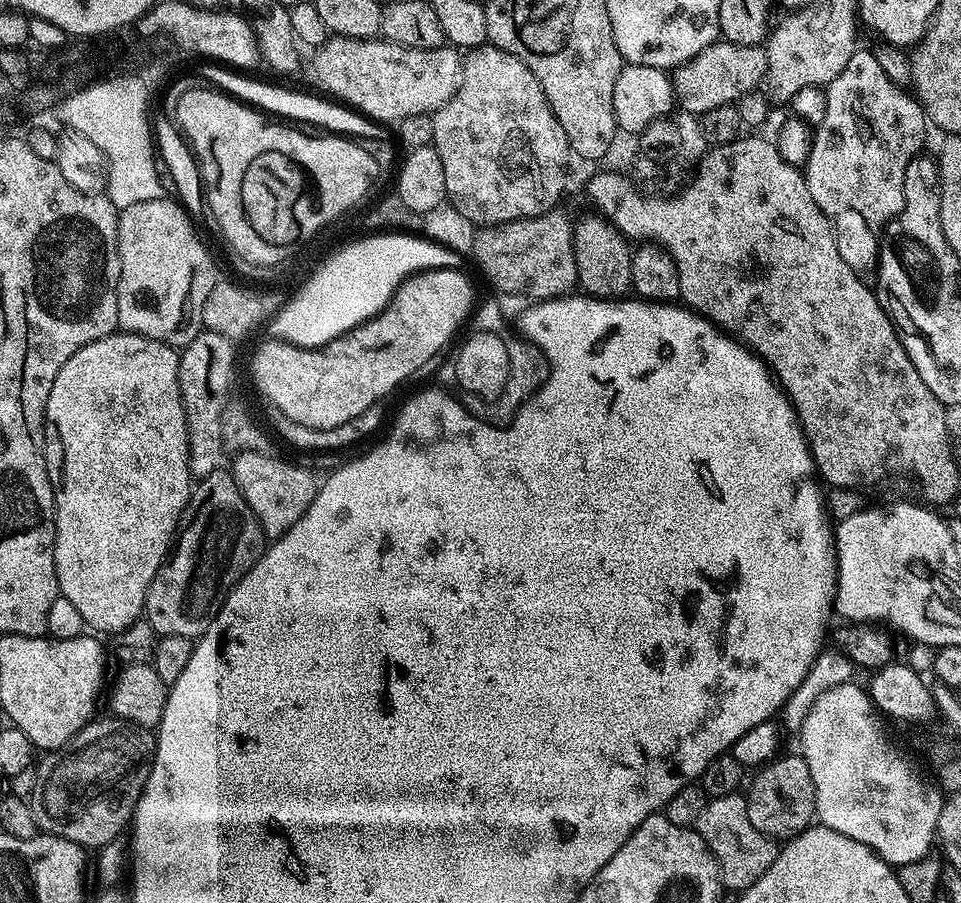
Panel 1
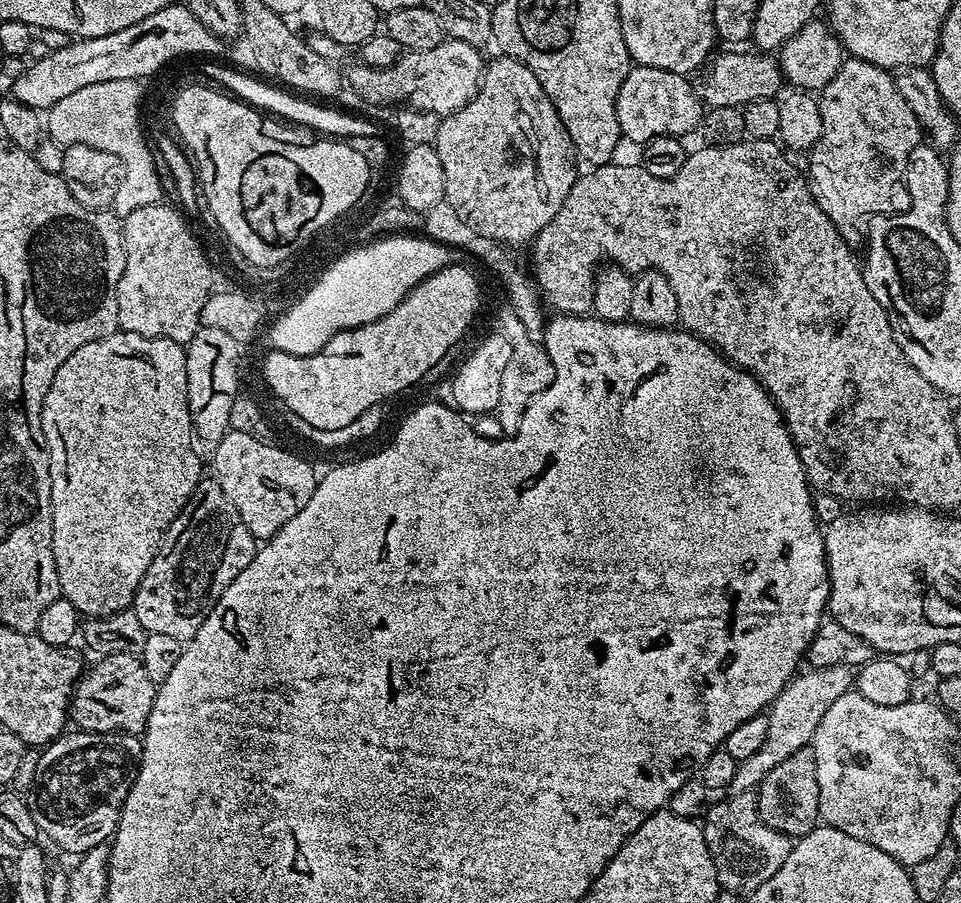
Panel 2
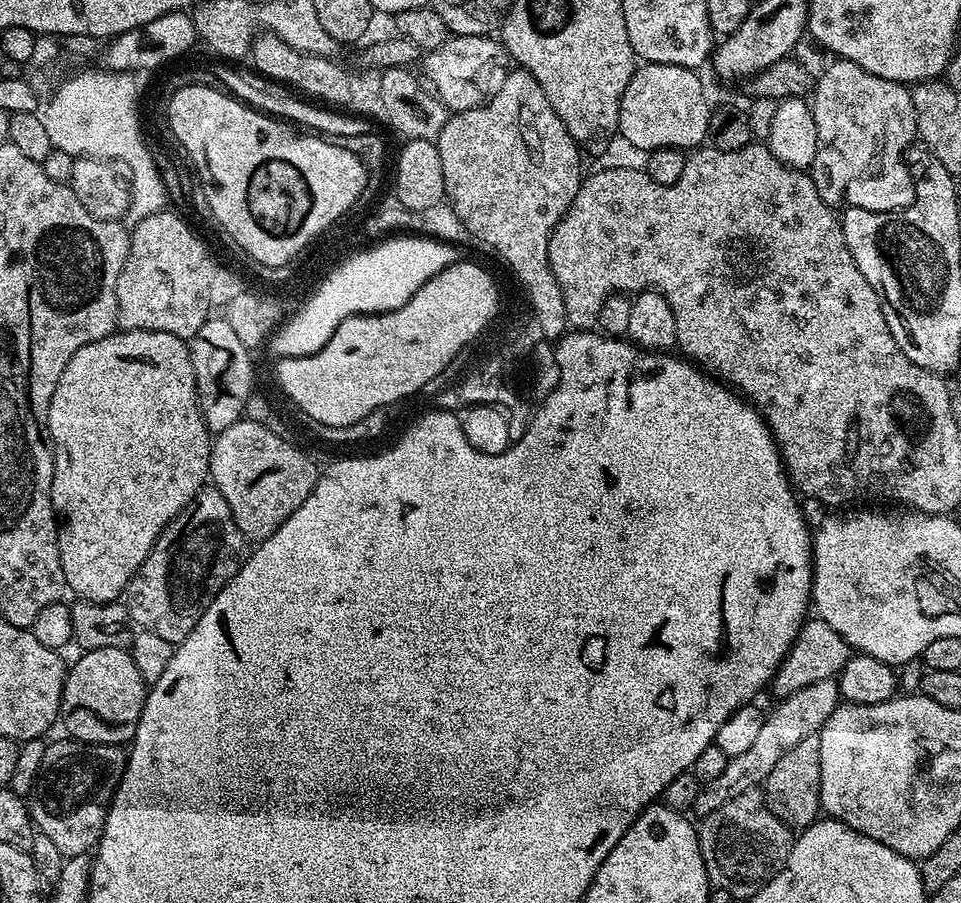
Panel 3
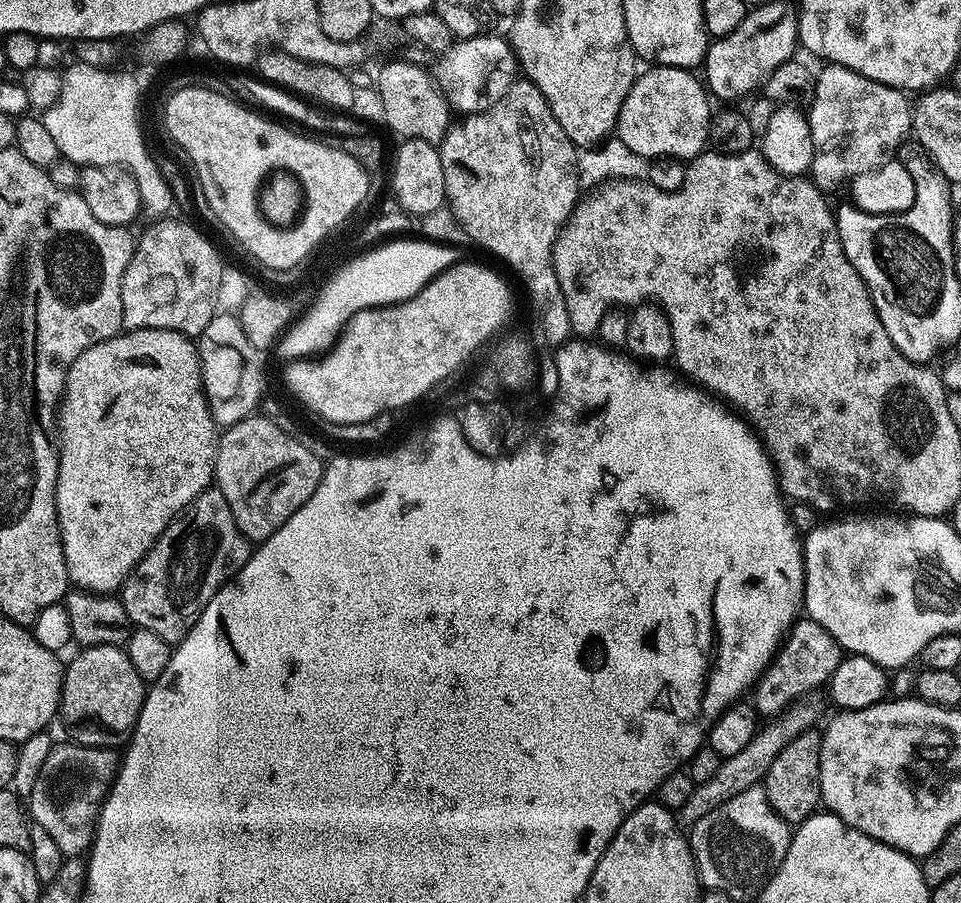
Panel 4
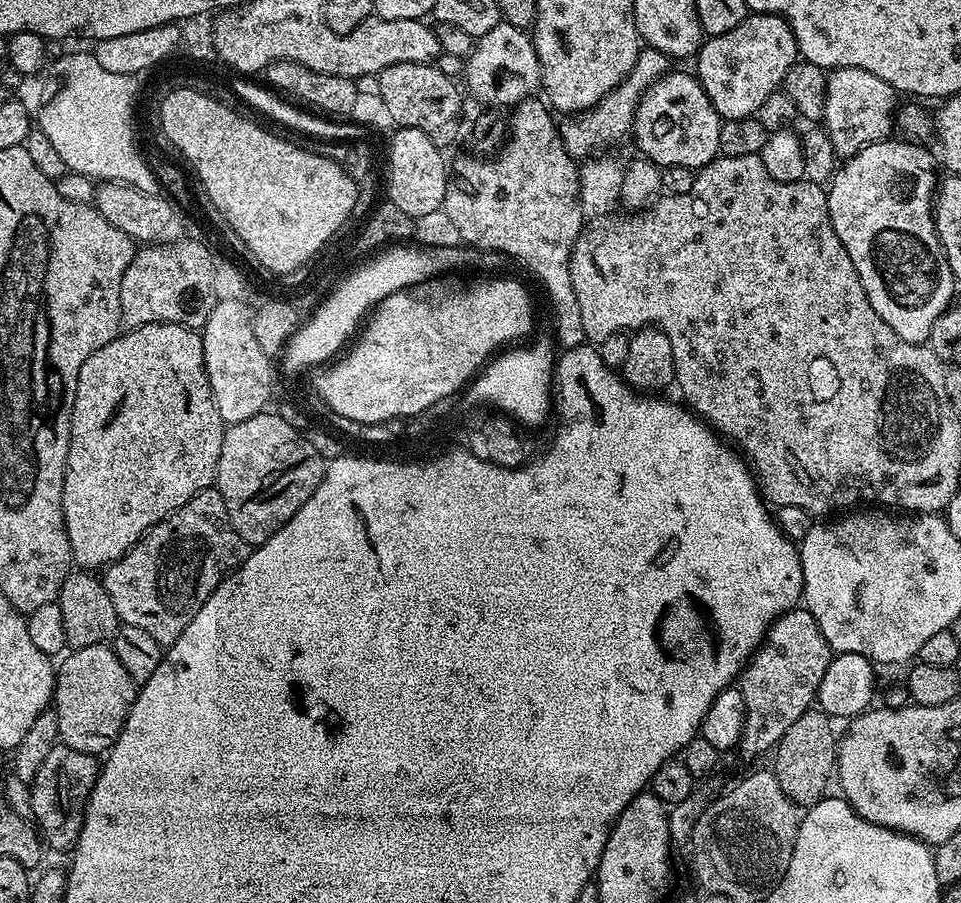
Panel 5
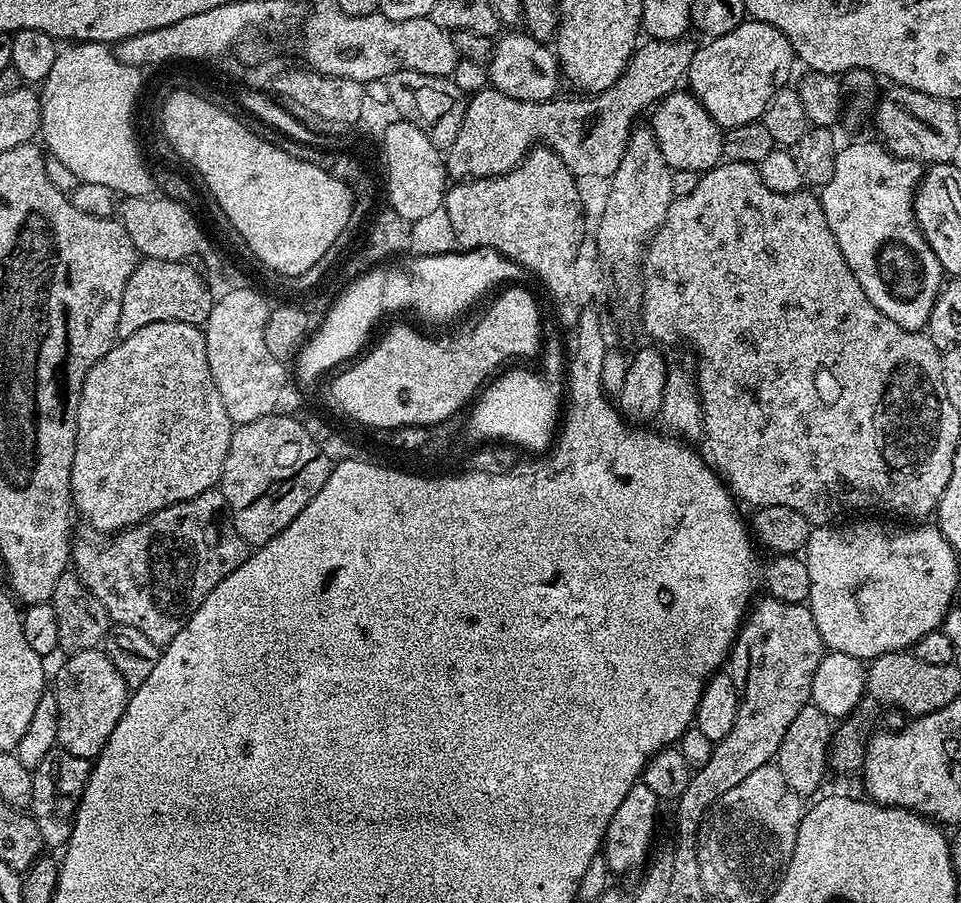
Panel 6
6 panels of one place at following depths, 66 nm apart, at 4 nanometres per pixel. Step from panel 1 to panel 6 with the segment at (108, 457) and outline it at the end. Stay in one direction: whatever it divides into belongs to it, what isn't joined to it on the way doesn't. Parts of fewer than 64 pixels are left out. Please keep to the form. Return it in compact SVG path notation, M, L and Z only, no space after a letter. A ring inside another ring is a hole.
M154 322L150 326L142 326L142 330L134 330L130 338L113 344L109 352L86 374L86 382L82 382L72 467L72 503L75 511L84 515L85 522L94 531L115 534L141 524L146 517L153 516L166 506L186 502L198 494L215 489L219 485L222 466L230 450L233 427L230 414L226 414L226 406L222 406L222 394L218 394L218 386L214 386L210 362L206 358L206 338L197 325L186 322Z

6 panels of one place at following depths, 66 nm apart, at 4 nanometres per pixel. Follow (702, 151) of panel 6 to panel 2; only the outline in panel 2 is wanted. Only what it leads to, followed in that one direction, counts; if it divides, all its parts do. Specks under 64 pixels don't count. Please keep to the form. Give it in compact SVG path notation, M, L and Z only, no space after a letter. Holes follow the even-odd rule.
M634 66L618 90L616 113L620 135L625 140L633 140L639 146L659 136L687 137L687 132L695 133L702 119L702 100L692 89L687 75L661 68Z

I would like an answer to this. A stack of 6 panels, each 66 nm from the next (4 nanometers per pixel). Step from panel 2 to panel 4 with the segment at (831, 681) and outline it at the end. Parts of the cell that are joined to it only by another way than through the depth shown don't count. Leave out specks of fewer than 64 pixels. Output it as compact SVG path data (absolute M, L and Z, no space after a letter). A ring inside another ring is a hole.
M808 702L793 703L787 711L781 713L771 723L773 725L770 728L764 729L763 727L757 731L750 746L744 747L739 754L723 757L717 772L714 773L714 778L710 778L710 782L695 785L686 806L678 809L679 823L684 826L694 825L698 822L698 818L706 818L706 814L710 814L710 810L722 806L722 802L730 802L730 798L734 798L734 794L742 794L742 790L757 787L770 770L774 758L778 758L778 754L782 754L785 746L794 738L798 738L798 734L809 731L815 725L812 723L816 720L816 708L812 704L804 703Z

